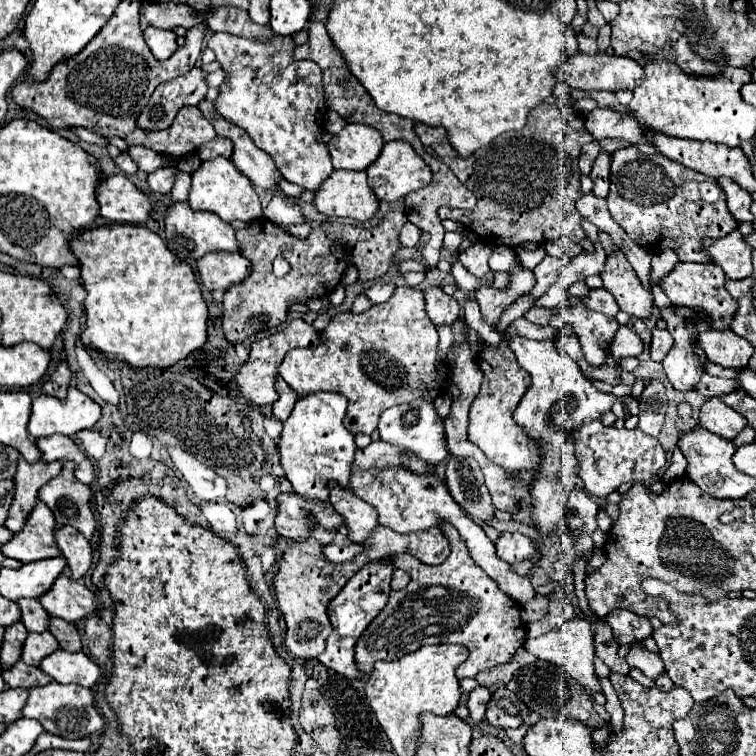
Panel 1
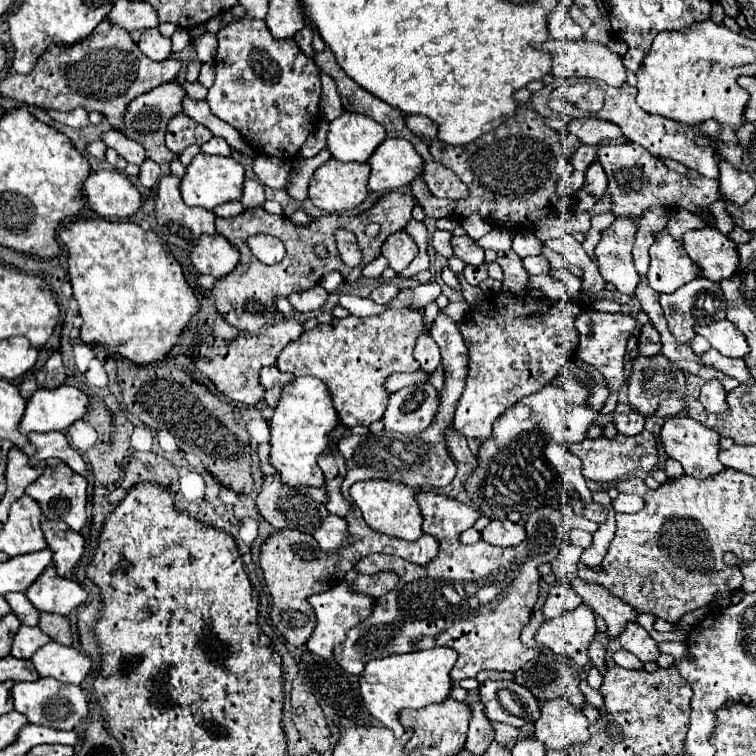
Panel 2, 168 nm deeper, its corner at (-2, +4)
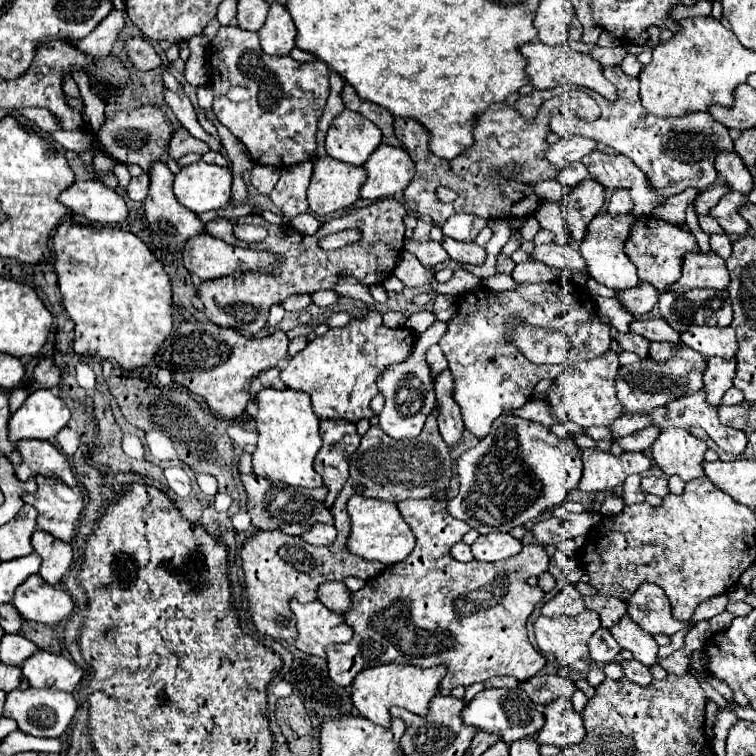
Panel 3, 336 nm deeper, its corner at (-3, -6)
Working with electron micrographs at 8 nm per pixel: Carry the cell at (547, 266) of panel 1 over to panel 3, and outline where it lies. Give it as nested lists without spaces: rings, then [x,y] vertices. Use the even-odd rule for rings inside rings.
[[[526,260],[522,264],[516,264],[512,278],[516,282],[528,282],[528,284],[538,284],[538,282],[550,282],[554,278],[554,270],[546,264]]]

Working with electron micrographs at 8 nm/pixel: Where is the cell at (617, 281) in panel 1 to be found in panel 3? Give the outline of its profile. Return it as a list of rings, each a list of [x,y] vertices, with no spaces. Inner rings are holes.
[[[600,212],[590,222],[588,234],[580,244],[580,254],[588,264],[590,276],[596,282],[600,282],[616,292],[620,292],[624,288],[634,288],[636,284],[640,284],[638,274],[636,274],[636,264],[632,264],[632,260],[628,260],[628,254],[624,252],[624,240],[626,240],[628,232],[632,232],[634,222],[636,222],[636,218],[632,218],[630,214],[622,214],[622,216],[612,218],[612,216],[608,216],[608,212]]]

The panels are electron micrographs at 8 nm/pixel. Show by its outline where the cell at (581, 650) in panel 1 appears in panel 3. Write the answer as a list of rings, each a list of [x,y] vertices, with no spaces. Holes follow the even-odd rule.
[[[584,610],[578,616],[560,616],[560,618],[546,618],[540,616],[534,622],[534,634],[536,634],[536,644],[542,652],[554,654],[560,664],[570,666],[572,670],[586,670],[592,664],[592,658],[588,654],[588,640],[590,636],[600,628],[600,620],[596,612]]]

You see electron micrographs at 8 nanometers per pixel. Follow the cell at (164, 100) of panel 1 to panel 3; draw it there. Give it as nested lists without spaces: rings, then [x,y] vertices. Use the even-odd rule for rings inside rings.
[[[148,104],[148,106],[128,110],[128,112],[114,112],[106,116],[106,122],[94,136],[100,150],[108,152],[114,160],[122,164],[138,164],[144,172],[150,172],[152,164],[160,160],[162,154],[168,150],[172,130],[174,130],[174,124],[168,120],[162,108]]]

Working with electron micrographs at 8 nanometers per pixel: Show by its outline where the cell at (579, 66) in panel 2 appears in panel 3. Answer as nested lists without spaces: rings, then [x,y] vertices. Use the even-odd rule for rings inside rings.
[[[528,42],[528,44],[520,46],[520,52],[528,58],[526,70],[528,70],[528,76],[530,76],[530,84],[534,88],[550,90],[550,88],[564,86],[564,84],[578,84],[578,86],[586,86],[586,88],[602,94],[606,100],[616,100],[616,86],[604,76],[602,64],[598,60],[594,60],[590,54],[576,52],[568,44],[544,46],[540,42]]]

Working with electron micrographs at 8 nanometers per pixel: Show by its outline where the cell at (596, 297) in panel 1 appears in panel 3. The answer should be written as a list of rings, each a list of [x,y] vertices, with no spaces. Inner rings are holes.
[[[558,242],[536,246],[534,248],[534,258],[548,264],[548,266],[586,272],[586,264],[584,264],[584,258],[580,256],[580,252],[572,250],[570,246],[560,246]]]

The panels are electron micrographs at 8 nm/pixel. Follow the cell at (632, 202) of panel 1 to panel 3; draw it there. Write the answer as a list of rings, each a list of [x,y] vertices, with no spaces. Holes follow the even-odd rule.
[[[596,150],[584,156],[582,162],[588,168],[590,176],[598,180],[608,192],[628,190],[634,202],[632,208],[634,218],[650,216],[654,208],[666,202],[666,198],[662,198],[652,188],[652,184],[648,184],[648,176],[644,176],[644,172],[640,172],[640,168],[636,168],[636,164],[632,164],[632,160],[628,160],[622,154],[610,156]]]

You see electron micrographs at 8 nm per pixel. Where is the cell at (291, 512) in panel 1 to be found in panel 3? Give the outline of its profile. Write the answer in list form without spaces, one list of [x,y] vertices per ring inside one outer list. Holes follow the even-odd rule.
[[[242,474],[242,484],[248,492],[248,512],[250,512],[252,524],[260,530],[282,530],[292,536],[302,536],[304,532],[308,532],[308,528],[312,528],[318,522],[334,524],[332,512],[324,506],[324,498],[328,494],[324,486],[312,488],[312,490],[294,488],[294,486],[260,478],[256,474],[250,474],[250,476]]]

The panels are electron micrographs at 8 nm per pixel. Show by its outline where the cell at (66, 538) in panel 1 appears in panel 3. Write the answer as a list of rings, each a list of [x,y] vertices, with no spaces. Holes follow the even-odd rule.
[[[36,530],[32,534],[32,546],[34,546],[34,552],[40,554],[42,558],[40,576],[48,584],[60,584],[60,580],[66,576],[74,560],[72,546],[68,542],[56,540],[52,534],[44,530]]]

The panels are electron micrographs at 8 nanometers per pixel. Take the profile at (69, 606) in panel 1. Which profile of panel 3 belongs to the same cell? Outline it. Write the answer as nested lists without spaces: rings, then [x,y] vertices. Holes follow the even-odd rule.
[[[38,574],[30,576],[14,594],[14,606],[24,620],[34,620],[42,624],[58,624],[72,610],[74,602],[66,590],[60,586],[46,584]]]

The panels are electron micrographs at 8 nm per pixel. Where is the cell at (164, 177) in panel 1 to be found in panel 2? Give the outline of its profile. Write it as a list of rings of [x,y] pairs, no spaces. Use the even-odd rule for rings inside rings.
[[[145,160],[141,166],[139,166],[139,182],[145,186],[145,188],[153,188],[161,178],[161,170],[159,170],[159,164],[151,162],[151,160]]]

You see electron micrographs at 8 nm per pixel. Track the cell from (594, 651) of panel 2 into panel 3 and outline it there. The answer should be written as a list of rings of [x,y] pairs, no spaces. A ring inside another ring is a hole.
[[[604,628],[596,630],[588,644],[590,644],[590,646],[588,646],[588,648],[590,648],[590,656],[592,656],[594,662],[598,662],[598,664],[610,662],[610,658],[616,658],[616,656],[620,654],[620,650],[622,650],[622,648],[618,646],[618,642],[612,638],[610,630],[604,630]]]

